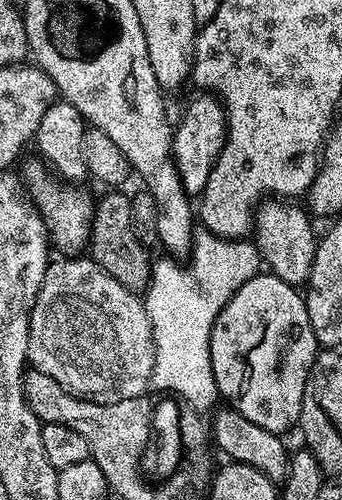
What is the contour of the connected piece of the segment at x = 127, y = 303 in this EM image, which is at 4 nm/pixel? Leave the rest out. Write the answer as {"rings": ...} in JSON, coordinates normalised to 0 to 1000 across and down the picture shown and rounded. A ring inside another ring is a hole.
{"rings":[[[184,512],[170,520],[175,524],[161,524],[161,520],[140,522],[132,556],[120,560],[120,572],[102,592],[102,604],[91,610],[85,696],[79,698],[88,730],[105,740],[132,744],[132,752],[155,752],[155,760],[167,760],[167,768],[178,768],[178,776],[190,776],[213,792],[246,796],[284,808],[342,808],[354,800],[421,794],[442,772],[442,746],[447,744],[453,708],[447,656],[421,612],[421,598],[398,582],[365,576],[365,568],[351,568],[345,560],[330,560],[330,552],[319,552],[319,544],[307,544],[307,536],[287,532],[263,512]]]}

